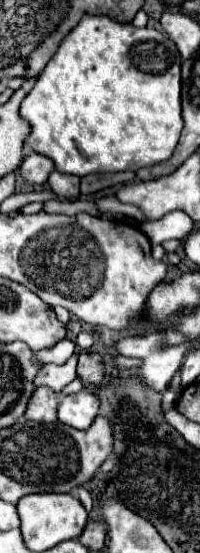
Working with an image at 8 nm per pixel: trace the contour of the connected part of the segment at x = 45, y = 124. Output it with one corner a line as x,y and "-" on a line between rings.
83,18
37,76
37,84
21,102
19,116
31,126
25,144
33,152
51,158
55,168
65,174
137,172
139,168
165,162
171,158
183,130
179,50
165,32
119,24
111,18

